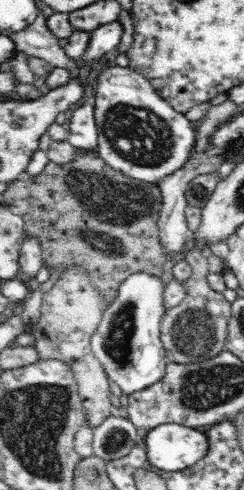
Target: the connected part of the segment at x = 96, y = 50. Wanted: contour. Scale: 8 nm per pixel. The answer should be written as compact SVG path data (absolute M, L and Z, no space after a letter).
M118 20L96 28L89 33L88 46L81 56L82 62L94 62L102 58L120 44L120 38L122 38L122 25Z

